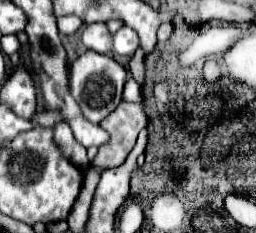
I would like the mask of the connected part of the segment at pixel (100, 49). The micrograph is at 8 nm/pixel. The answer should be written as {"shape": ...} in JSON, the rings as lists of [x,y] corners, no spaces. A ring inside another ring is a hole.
{"shape":[[[92,23],[92,25],[84,25],[80,41],[86,49],[92,49],[96,53],[110,53],[110,31],[106,29],[104,23]]]}

